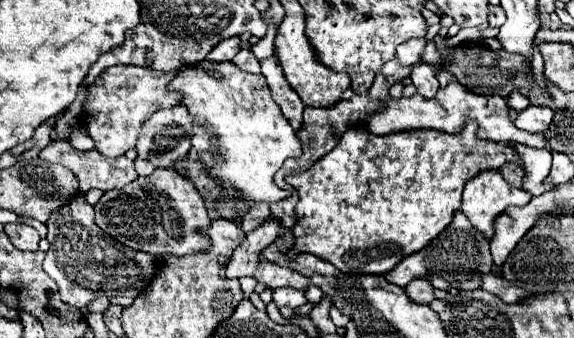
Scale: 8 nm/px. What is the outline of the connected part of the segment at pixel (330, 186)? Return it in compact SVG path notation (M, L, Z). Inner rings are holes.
M469 123L455 135L433 129L411 129L381 137L371 135L365 127L349 127L337 147L313 163L313 167L285 177L299 193L295 207L297 223L291 229L295 237L293 255L311 253L343 273L387 273L403 257L423 249L451 223L453 213L461 207L463 185L469 177L483 169L499 169L505 161L519 163L513 147L477 139L475 127L475 123Z

